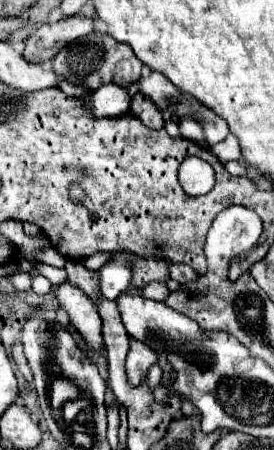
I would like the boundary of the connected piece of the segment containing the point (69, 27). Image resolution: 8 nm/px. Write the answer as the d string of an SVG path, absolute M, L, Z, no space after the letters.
M71 16L55 24L39 26L27 40L23 58L33 64L55 58L69 42L93 32L91 16Z

